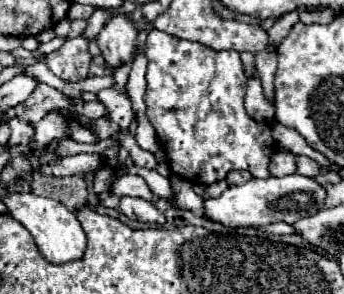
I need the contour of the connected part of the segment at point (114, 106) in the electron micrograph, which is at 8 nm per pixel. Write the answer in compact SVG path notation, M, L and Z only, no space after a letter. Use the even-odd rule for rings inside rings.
M125 63L123 67L117 69L117 75L115 75L115 87L111 89L101 89L97 93L97 99L101 103L107 105L109 109L109 115L111 119L123 129L127 131L129 123L133 121L133 109L131 109L131 101L125 93L125 83L127 83L127 77L129 77L129 69L131 69L131 63Z

